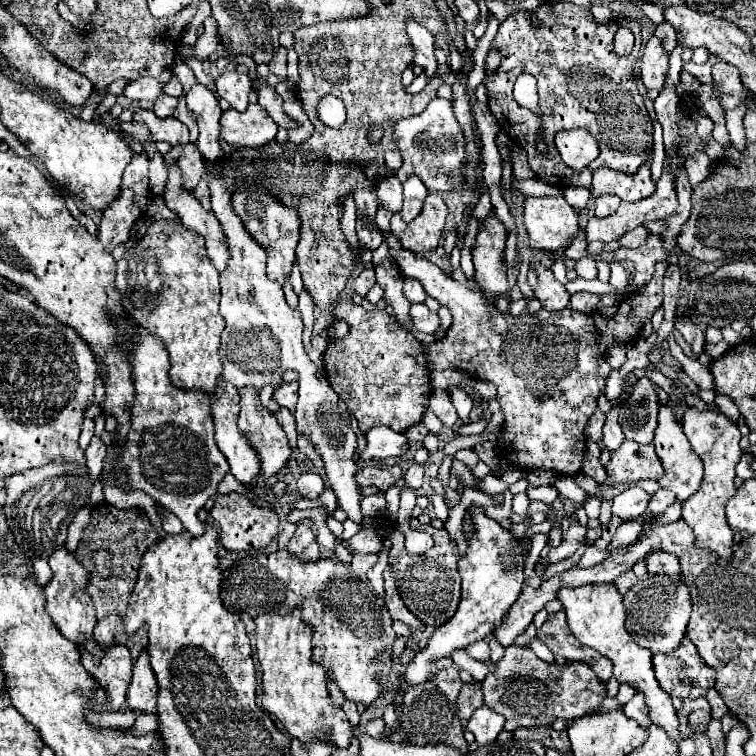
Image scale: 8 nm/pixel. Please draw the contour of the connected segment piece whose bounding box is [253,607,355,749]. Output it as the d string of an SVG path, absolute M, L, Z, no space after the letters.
M299 607L287 615L263 613L255 619L255 649L263 671L263 709L275 715L289 735L309 741L309 739L329 739L339 747L349 747L355 729L351 727L347 715L341 707L329 701L325 687L325 669L313 661L313 627L303 621Z

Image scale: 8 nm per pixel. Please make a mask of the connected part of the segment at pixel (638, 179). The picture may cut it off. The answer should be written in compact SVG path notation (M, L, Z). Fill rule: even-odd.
M645 163L635 175L625 175L617 173L613 169L595 169L593 171L593 185L591 185L591 195L599 197L601 193L611 193L621 197L623 201L639 201L649 197L649 193L655 191L655 185L651 181L649 173L649 163Z

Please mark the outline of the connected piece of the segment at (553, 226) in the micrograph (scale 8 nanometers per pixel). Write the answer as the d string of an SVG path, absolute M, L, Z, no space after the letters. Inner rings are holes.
M563 195L527 197L523 207L531 249L557 251L579 235L579 215Z

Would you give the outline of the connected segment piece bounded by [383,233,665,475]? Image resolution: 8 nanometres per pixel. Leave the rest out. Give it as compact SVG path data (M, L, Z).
M383 233L383 241L387 241L391 257L399 265L405 277L417 279L429 297L437 299L441 305L447 305L453 313L453 323L439 343L433 343L427 347L431 369L463 369L469 371L475 379L485 379L497 385L497 401L501 405L501 411L505 415L505 423L501 429L503 439L497 443L499 455L503 461L507 461L513 467L519 469L547 469L557 475L575 475L581 471L583 457L585 457L585 425L587 419L593 415L597 397L605 389L605 379L597 373L599 357L607 353L613 345L625 345L631 339L635 339L641 331L641 327L653 317L655 309L663 301L663 273L665 269L655 269L653 279L643 285L639 291L623 297L619 311L615 319L605 319L603 315L587 315L573 309L561 309L557 313L541 309L537 313L521 313L511 315L509 311L503 313L495 303L489 303L485 295L469 291L459 281L445 275L435 263L417 257L415 253L409 253L407 249L401 249L401 243L393 233Z

